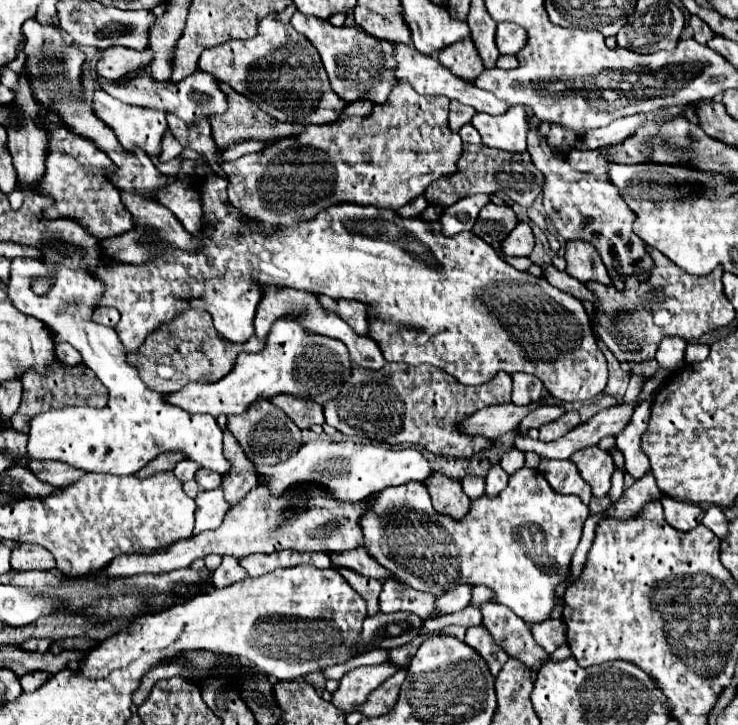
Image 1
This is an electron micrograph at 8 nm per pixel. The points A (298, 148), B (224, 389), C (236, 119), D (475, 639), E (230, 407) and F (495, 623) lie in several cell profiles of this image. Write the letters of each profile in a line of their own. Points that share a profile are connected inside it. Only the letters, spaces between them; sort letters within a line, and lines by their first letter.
A
B E
C
D
F

